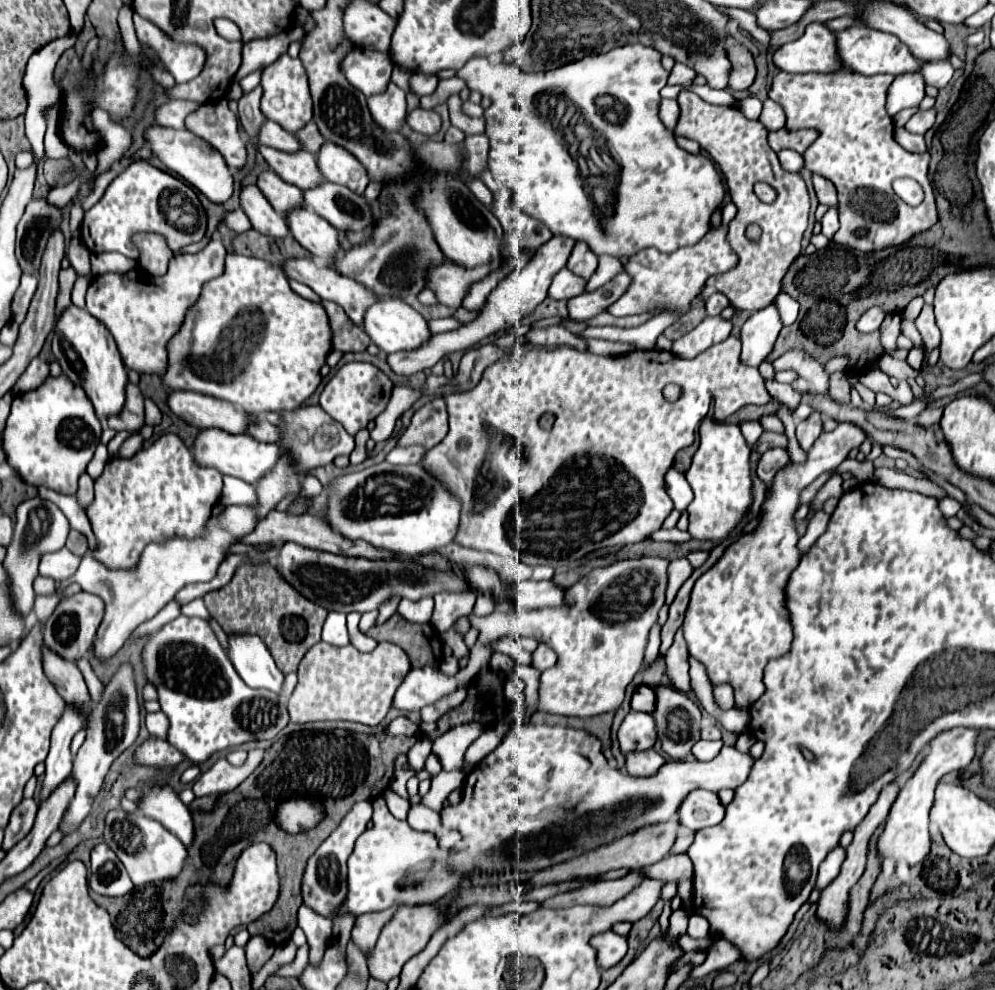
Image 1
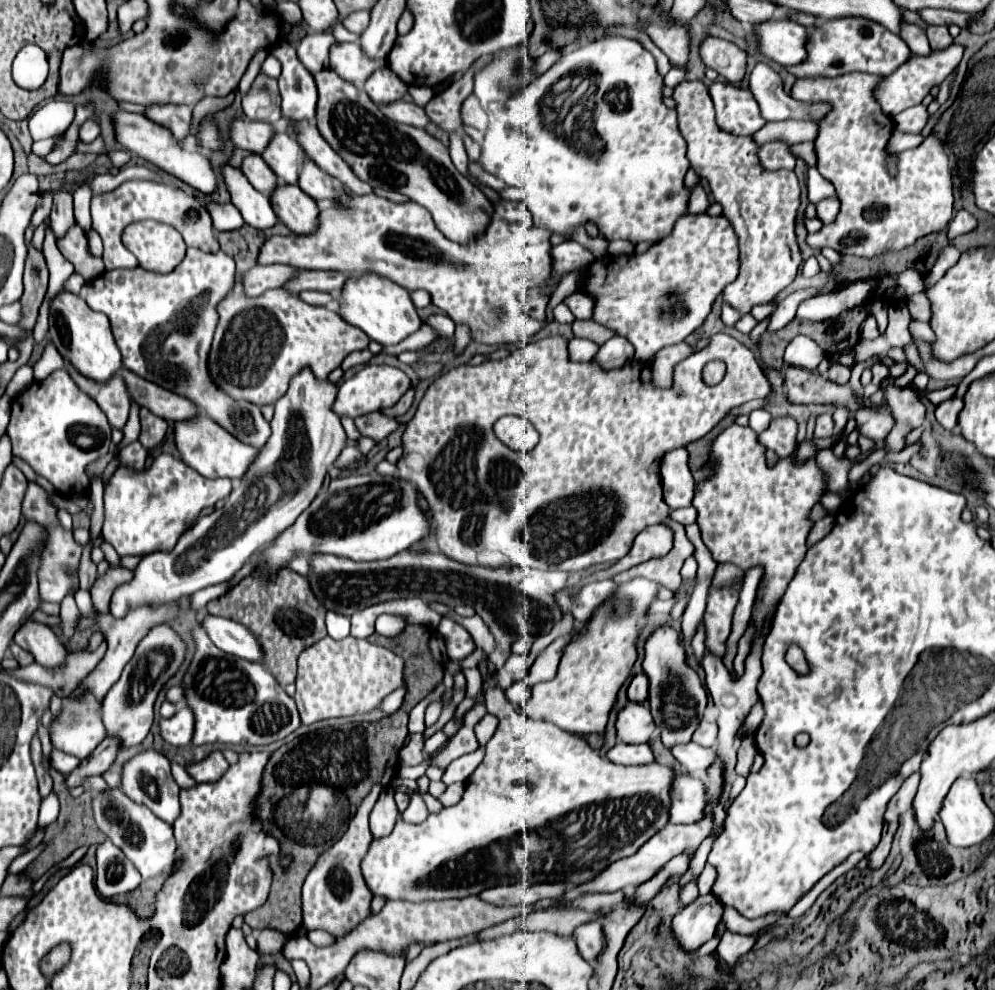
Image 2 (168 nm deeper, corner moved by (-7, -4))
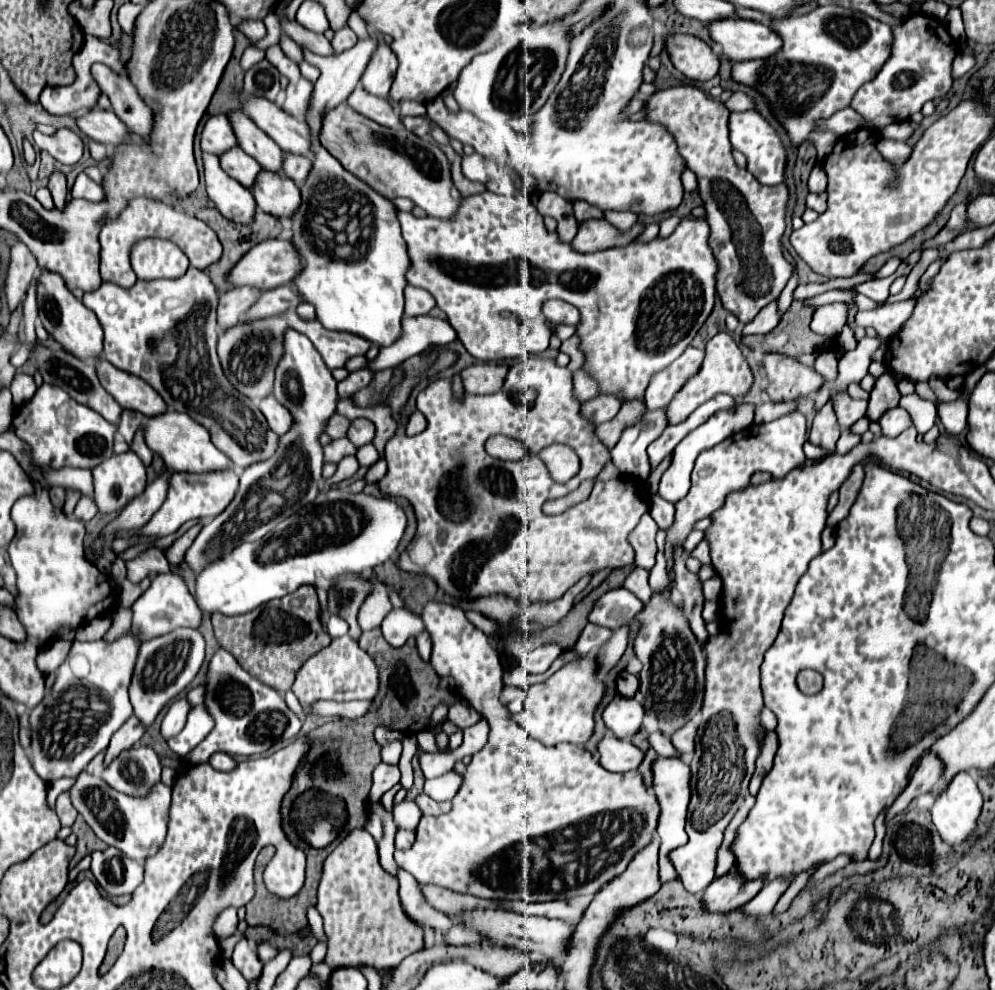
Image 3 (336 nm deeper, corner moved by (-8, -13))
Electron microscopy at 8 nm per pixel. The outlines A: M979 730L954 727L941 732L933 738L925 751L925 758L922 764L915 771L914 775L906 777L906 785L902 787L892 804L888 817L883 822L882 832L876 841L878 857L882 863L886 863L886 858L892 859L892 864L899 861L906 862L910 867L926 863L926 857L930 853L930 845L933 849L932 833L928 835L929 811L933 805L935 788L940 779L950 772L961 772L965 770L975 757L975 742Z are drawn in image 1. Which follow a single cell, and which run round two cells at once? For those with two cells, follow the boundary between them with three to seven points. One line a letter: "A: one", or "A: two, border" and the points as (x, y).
A: one

